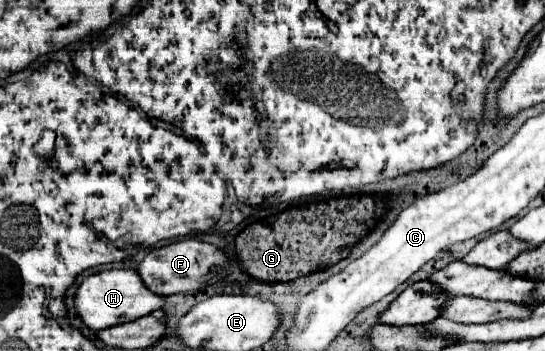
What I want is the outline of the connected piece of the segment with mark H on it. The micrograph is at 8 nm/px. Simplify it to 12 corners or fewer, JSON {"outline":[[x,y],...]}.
{"outline":[[134,269],[88,275],[74,309],[100,331],[164,305]]}

